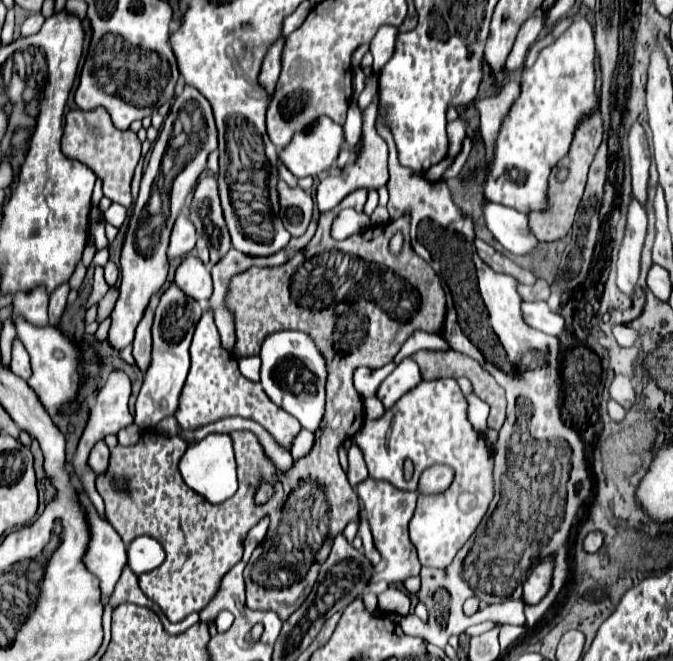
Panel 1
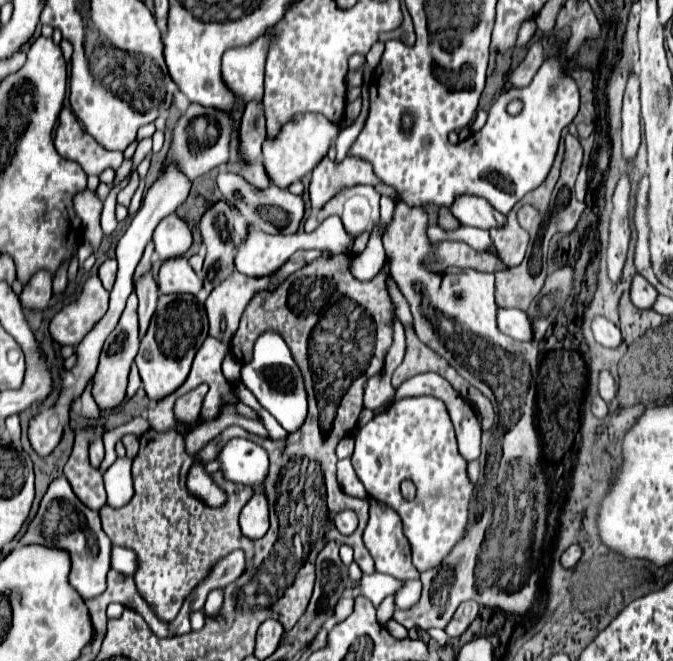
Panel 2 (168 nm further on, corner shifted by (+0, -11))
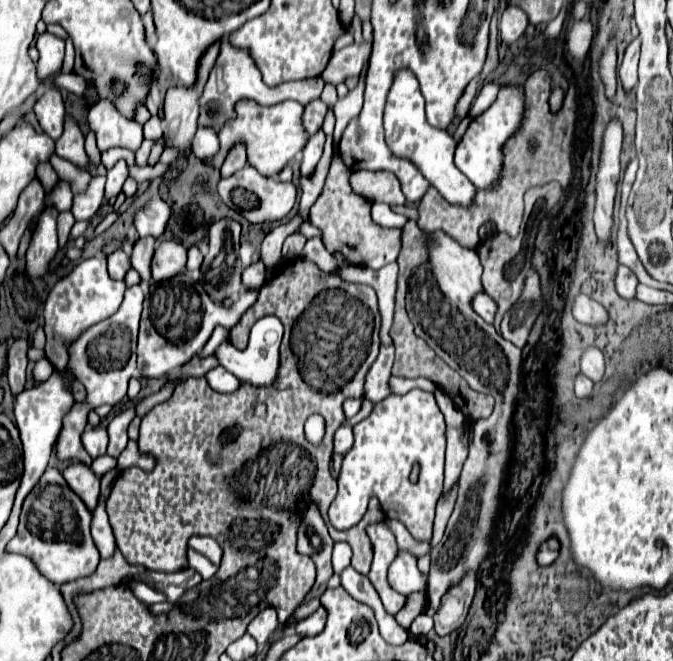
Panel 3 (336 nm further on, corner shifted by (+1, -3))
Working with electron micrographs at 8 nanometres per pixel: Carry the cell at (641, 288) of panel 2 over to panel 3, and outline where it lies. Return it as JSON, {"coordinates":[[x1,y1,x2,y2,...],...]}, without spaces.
{"coordinates":[[618,266,618,274,616,274,618,294,626,300,632,300,636,296,636,286,638,286,638,278,634,276,634,272,626,266]]}

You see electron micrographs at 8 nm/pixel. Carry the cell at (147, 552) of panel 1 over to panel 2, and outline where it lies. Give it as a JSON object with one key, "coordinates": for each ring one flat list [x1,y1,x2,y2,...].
{"coordinates":[[111,546,111,568,113,570,133,576,135,564,137,564,137,556,131,550,121,548,121,546]]}

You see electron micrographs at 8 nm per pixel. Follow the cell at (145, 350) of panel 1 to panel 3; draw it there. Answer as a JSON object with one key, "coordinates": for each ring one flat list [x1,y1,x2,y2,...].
{"coordinates":[[148,236,148,238,138,238,138,242,134,244,134,252,132,252,132,266,140,274,142,282,146,282,146,284,152,278,150,264,152,264,154,248,156,248,156,240,152,240,152,236]]}

